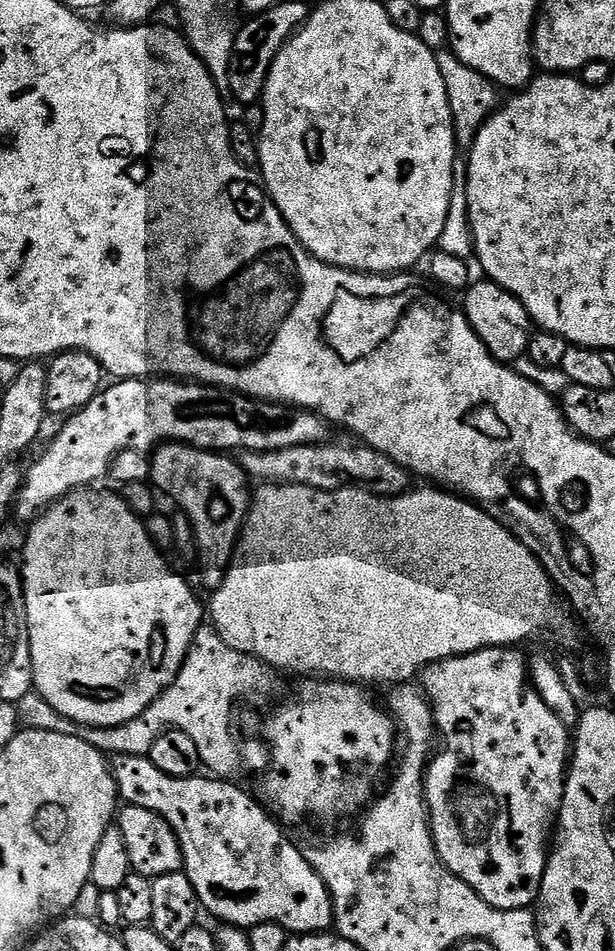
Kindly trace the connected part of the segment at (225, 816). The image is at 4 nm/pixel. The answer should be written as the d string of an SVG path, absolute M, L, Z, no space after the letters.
M118 756L111 761L110 767L119 799L125 805L148 808L174 830L184 859L182 871L190 878L205 913L217 916L225 925L245 930L259 924L277 924L290 934L324 934L333 927L332 895L322 878L318 878L303 851L288 841L287 834L279 828L281 825L273 819L269 809L259 799L256 801L250 793L232 784L236 782L208 774L174 778L162 774L148 756Z

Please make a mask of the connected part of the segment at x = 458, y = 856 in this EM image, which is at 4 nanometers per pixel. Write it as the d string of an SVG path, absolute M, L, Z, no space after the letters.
M516 646L507 648L483 648L465 656L451 656L423 669L424 684L422 691L432 706L436 718L436 727L442 737L438 751L431 757L428 771L424 773L424 803L428 805L428 825L432 828L434 846L440 855L440 861L446 865L462 882L466 882L491 908L500 908L503 912L531 909L540 895L540 883L548 865L550 841L554 836L554 825L564 797L564 782L570 767L570 730L558 720L558 715L546 706L529 681L526 656Z

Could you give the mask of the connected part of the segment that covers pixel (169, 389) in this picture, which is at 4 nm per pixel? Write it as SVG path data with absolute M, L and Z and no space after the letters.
M133 378L131 380L116 380L109 383L101 392L97 394L92 401L87 404L80 412L74 412L71 416L63 421L64 424L60 428L60 433L53 438L48 444L48 449L33 462L32 465L27 465L24 473L24 485L20 487L20 495L17 496L14 505L15 519L24 520L23 522L31 522L44 511L45 508L53 505L56 501L61 500L64 496L69 496L70 493L77 490L87 489L89 486L96 486L100 479L108 472L108 467L112 464L112 459L115 456L120 456L123 452L145 452L151 453L153 450L160 447L161 444L175 442L177 444L190 444L193 448L202 448L211 450L221 454L232 454L239 448L240 452L269 452L270 450L282 450L290 447L290 406L285 407L283 411L272 412L268 416L268 408L270 409L269 401L257 400L250 396L241 396L238 392L228 392L226 394L223 388L213 388L206 384L197 384L195 382L181 382L175 378Z

